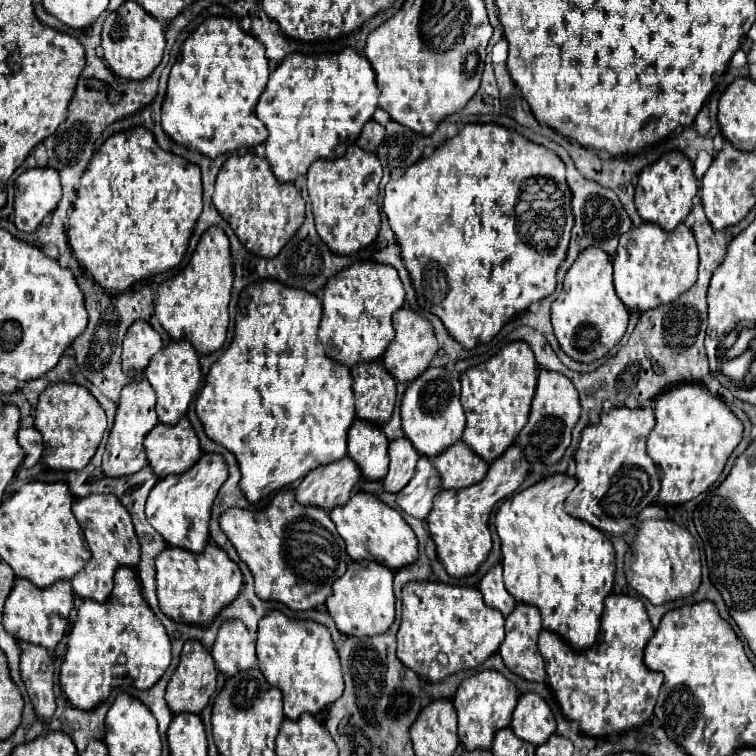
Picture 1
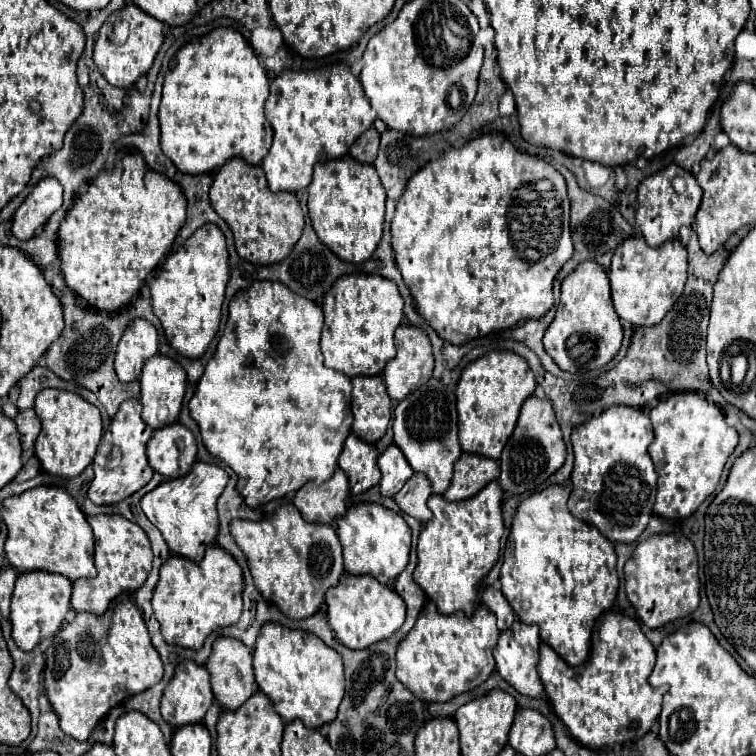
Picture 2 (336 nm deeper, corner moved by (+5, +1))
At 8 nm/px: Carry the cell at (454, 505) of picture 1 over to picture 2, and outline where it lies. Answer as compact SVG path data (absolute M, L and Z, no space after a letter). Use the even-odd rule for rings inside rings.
M492 482L476 496L462 502L448 502L442 496L432 496L428 508L434 516L424 524L418 540L414 582L436 604L440 614L464 612L470 616L480 606L478 584L500 556L500 538L504 532L502 488L498 482Z

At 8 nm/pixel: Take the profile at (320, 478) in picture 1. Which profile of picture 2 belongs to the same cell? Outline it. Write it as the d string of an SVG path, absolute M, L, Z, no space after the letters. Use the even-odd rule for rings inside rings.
M336 470L334 476L322 484L306 484L294 496L294 506L304 520L314 524L330 524L346 512L346 498L350 494L348 476Z

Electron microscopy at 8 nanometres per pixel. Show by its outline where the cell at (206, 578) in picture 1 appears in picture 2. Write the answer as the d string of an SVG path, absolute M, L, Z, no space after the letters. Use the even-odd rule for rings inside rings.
M220 546L206 548L206 554L200 562L186 560L184 556L170 556L166 560L166 564L162 564L162 568L160 568L160 580L158 580L154 594L152 594L154 616L160 624L164 640L168 644L182 646L182 648L200 648L210 632L214 632L216 628L222 628L222 626L230 626L240 618L240 614L242 614L242 590L244 590L242 568L234 560L234 556Z

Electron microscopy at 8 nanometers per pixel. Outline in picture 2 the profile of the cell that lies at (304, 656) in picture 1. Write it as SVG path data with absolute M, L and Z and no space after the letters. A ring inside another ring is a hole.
M264 624L254 644L254 676L258 688L274 702L276 712L286 720L300 718L308 728L330 724L344 696L344 664L334 648L304 630L290 630L282 624Z

